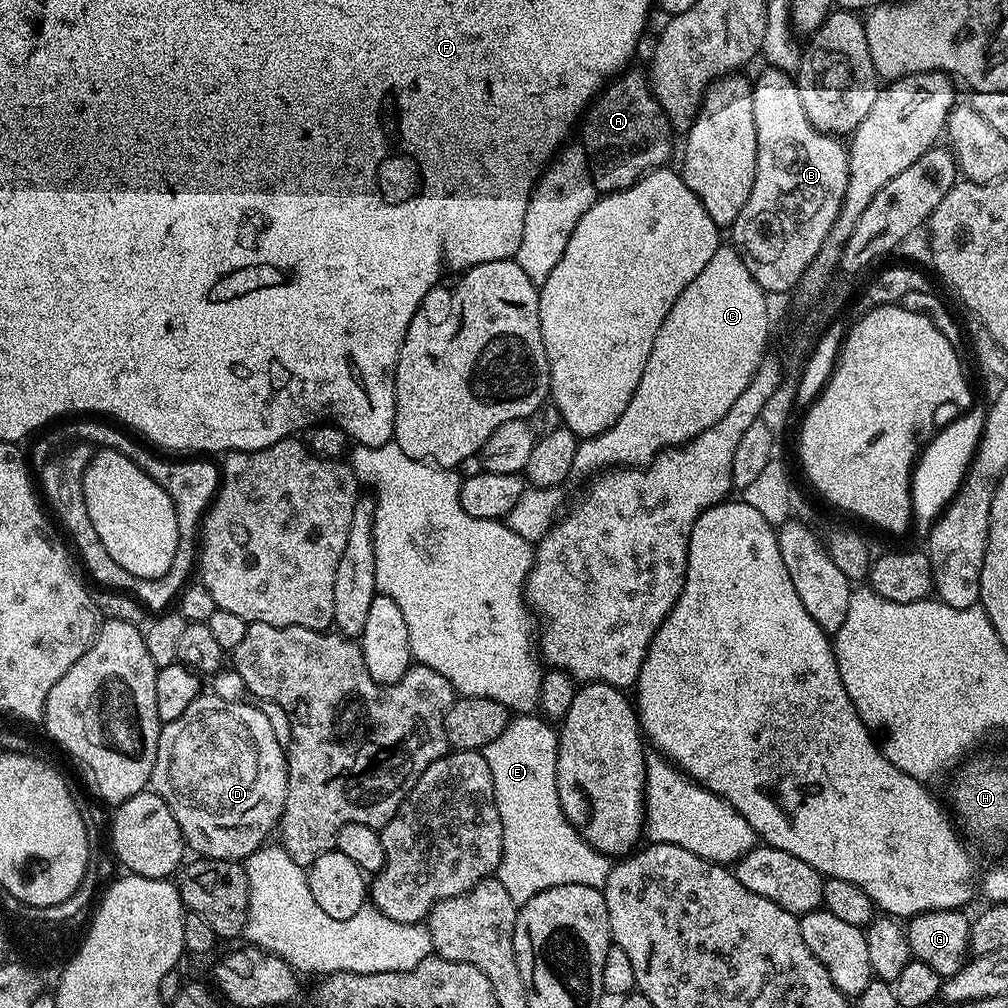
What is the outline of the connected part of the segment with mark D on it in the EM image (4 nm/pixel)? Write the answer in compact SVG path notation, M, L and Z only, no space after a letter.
M201 694L196 697L194 702L190 702L190 706L186 706L186 710L182 710L182 714L177 720L167 721L161 727L160 737L158 738L158 754L154 762L150 784L157 794L167 799L169 808L178 810L179 815L177 815L176 821L184 835L184 843L191 851L192 848L196 851L195 855L197 857L210 860L243 862L247 860L248 855L254 850L258 850L271 837L268 836L271 832L273 835L277 831L280 816L284 813L286 790L288 789L288 757L286 748L285 745L278 742L278 738L274 738L274 730L270 727L270 721L267 720L266 714L262 714L262 710L255 703L239 704L236 700L223 700L220 696Z

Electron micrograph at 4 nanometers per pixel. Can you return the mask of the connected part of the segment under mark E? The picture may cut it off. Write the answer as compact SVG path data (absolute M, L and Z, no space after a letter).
M516 714L509 719L506 730L482 749L494 780L494 798L502 822L498 879L518 906L559 884L603 889L608 877L609 857L591 848L560 805L562 793L556 785L557 743L558 732L551 723L536 714Z

